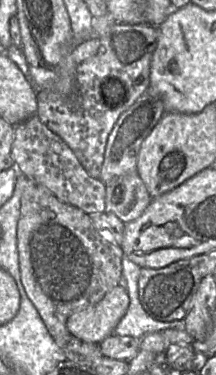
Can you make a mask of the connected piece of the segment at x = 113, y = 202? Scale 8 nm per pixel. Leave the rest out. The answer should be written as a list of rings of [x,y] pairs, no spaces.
[[[137,171],[112,178],[105,188],[104,212],[116,215],[124,223],[141,216],[152,200]]]

